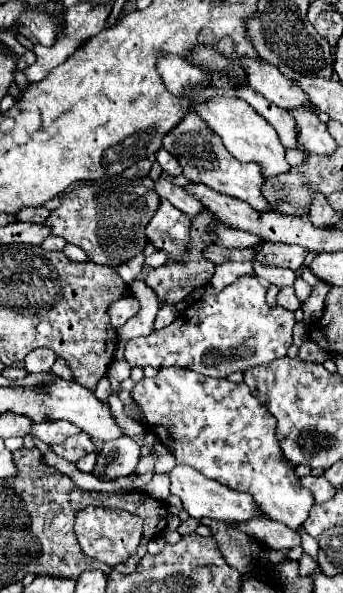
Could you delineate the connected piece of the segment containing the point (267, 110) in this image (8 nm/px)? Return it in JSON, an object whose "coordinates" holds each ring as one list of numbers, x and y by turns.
{"coordinates":[[249,83,237,85,237,97,247,101,263,119,267,119,275,127,275,131,279,135,279,141,281,141,281,145,285,149,301,149,301,151,305,151,301,147,301,143,297,141,299,135,297,135,297,129,295,129,295,119,293,119,293,115,289,111,281,111,281,107,269,103,261,93,253,91,249,87]]}

